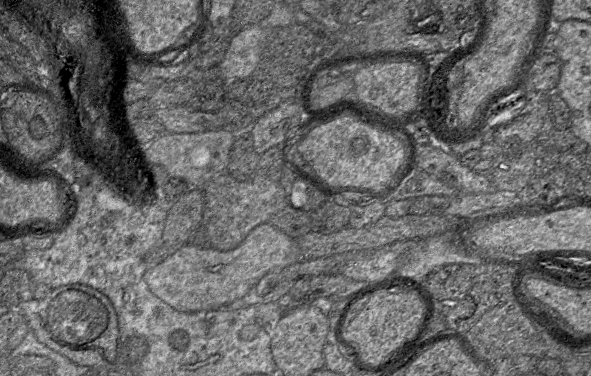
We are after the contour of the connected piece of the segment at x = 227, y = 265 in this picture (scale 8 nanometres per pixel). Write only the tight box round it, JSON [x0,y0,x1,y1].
[144,222,302,312]

